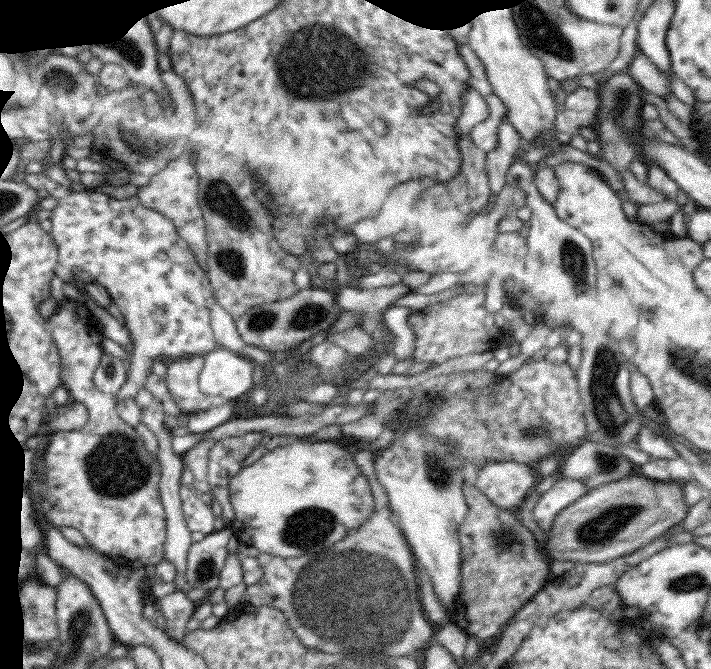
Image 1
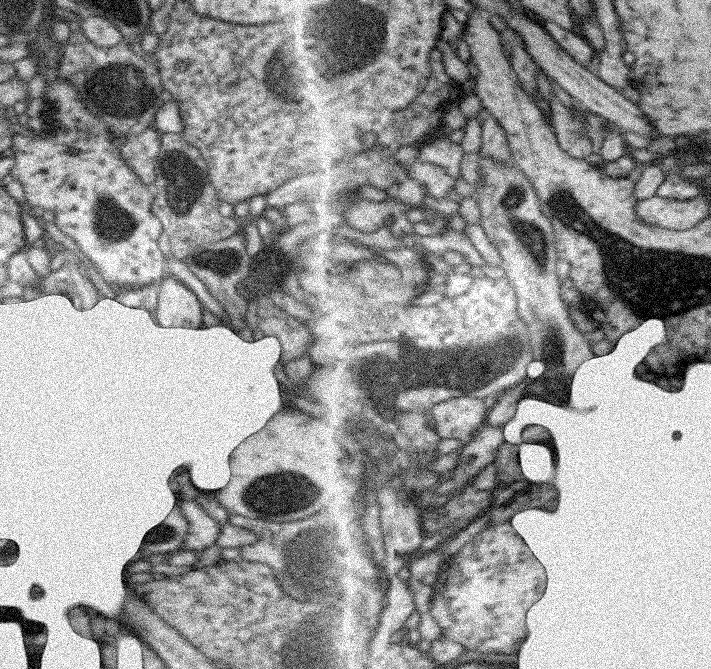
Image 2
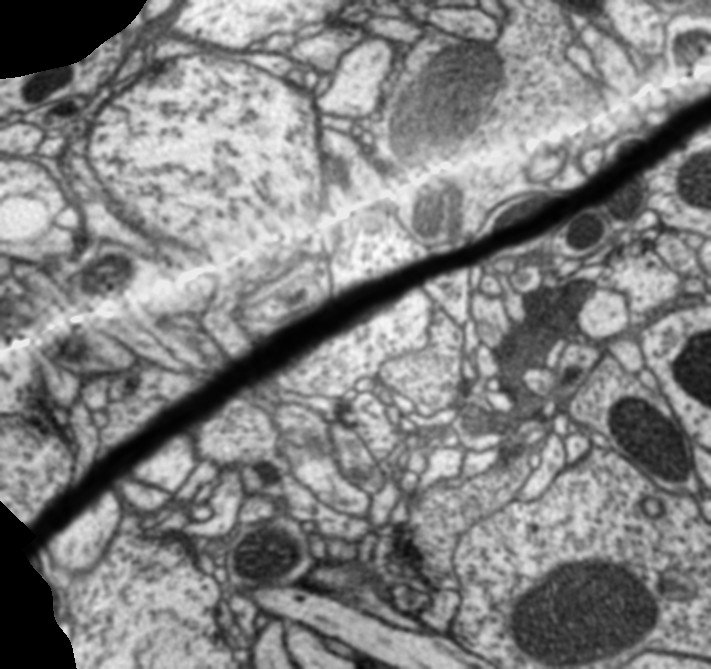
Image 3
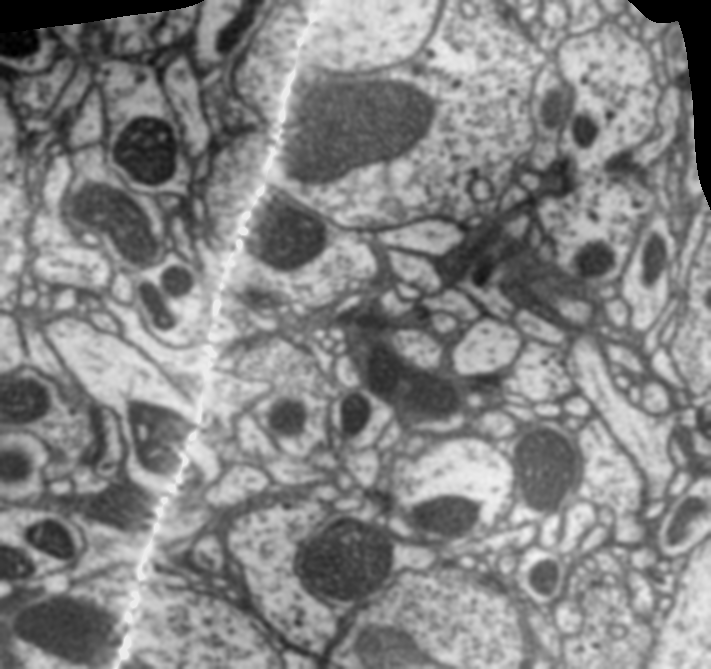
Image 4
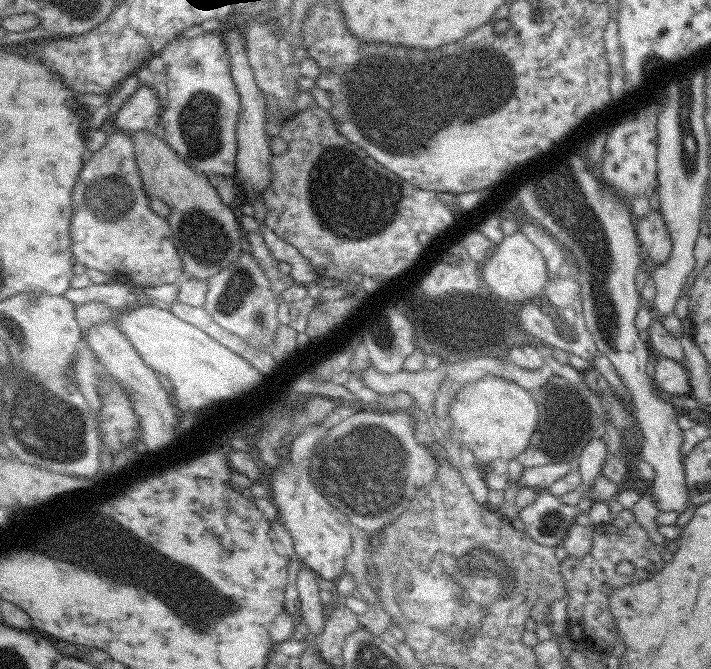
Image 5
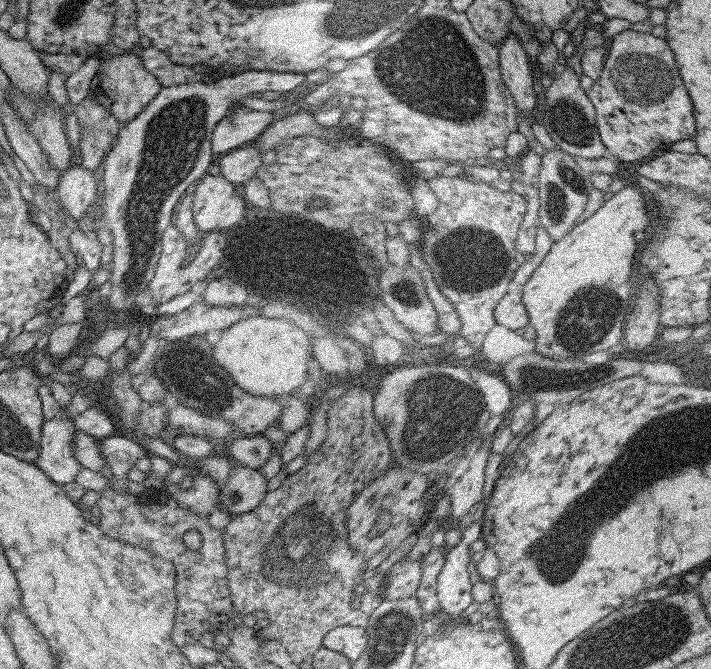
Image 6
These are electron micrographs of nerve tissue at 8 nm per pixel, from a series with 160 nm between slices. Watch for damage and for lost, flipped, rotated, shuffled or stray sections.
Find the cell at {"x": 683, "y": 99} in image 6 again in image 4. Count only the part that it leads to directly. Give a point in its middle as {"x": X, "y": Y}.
{"x": 62, "y": 261}

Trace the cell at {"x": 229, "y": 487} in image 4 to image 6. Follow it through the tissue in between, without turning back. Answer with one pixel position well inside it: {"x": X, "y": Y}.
{"x": 510, "y": 311}

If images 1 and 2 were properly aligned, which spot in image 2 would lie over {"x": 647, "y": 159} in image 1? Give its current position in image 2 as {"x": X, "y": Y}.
{"x": 596, "y": 107}

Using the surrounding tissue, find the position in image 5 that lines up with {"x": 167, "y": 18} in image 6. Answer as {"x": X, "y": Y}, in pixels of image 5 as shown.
{"x": 577, "y": 107}

